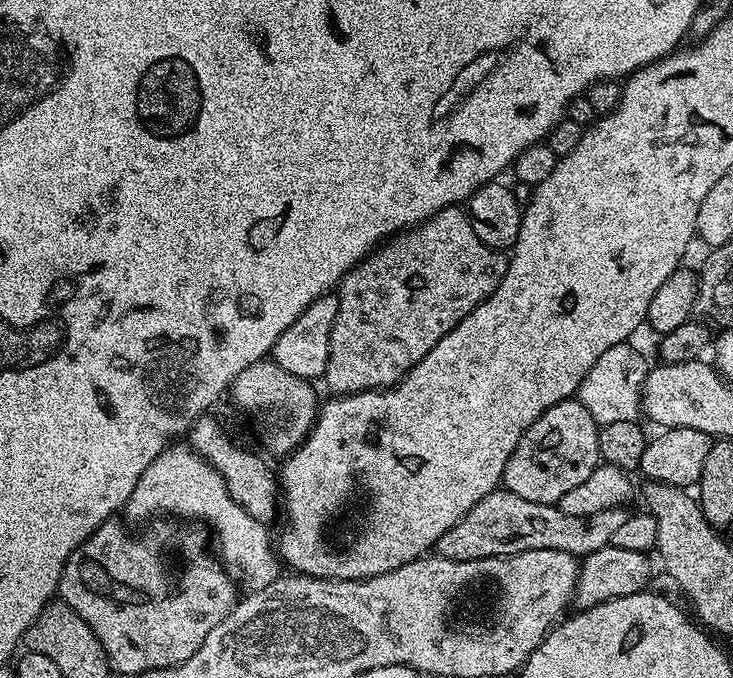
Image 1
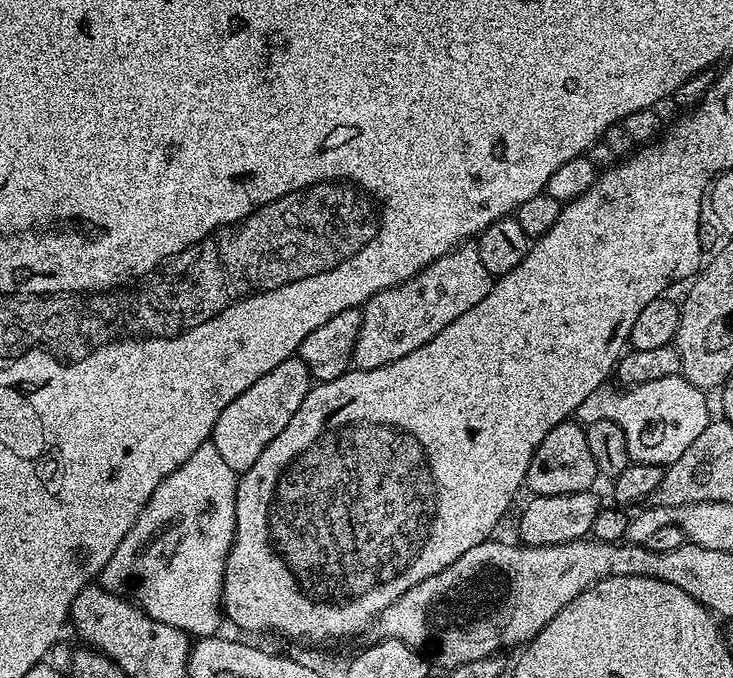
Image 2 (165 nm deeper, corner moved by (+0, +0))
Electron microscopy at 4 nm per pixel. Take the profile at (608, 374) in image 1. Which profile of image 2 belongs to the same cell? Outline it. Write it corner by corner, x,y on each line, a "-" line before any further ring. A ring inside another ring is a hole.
683,375
658,378
658,382
642,382
625,388
615,387
594,390
594,394
589,394
582,406
578,406
575,419
584,426
603,420
622,426
628,459
637,464
673,464
682,458
684,451
694,443
694,438
698,438
710,422
708,400
704,397
707,395
685,380

